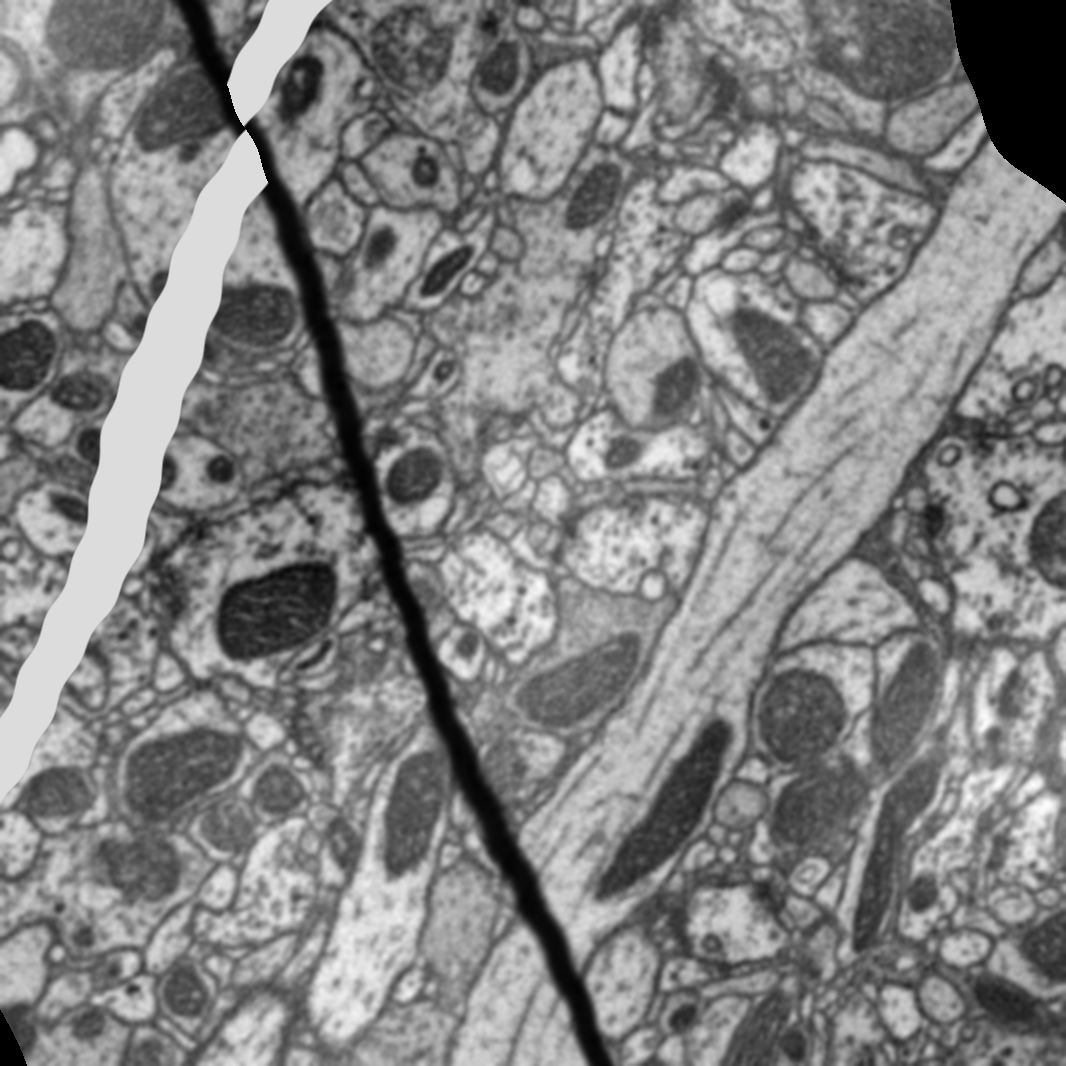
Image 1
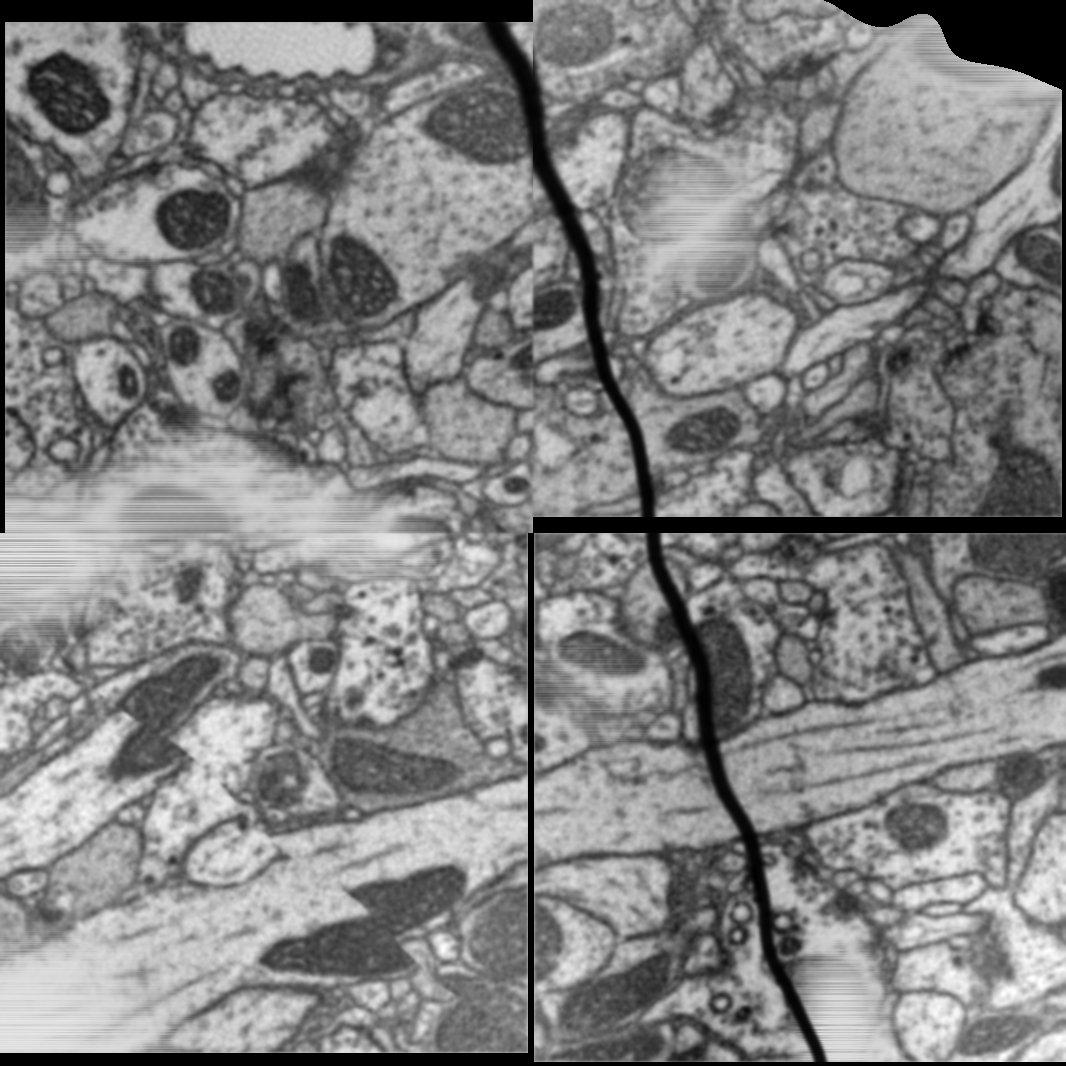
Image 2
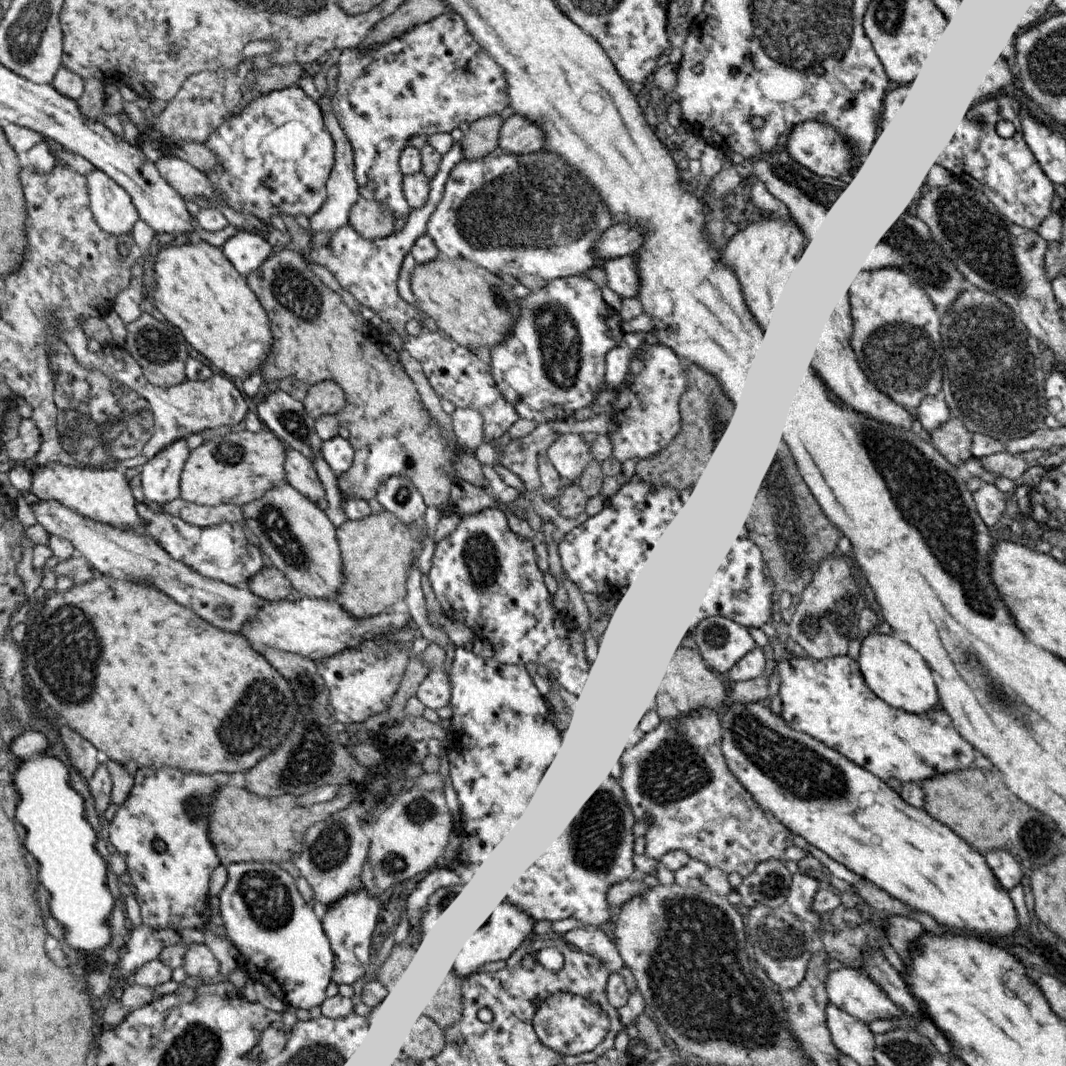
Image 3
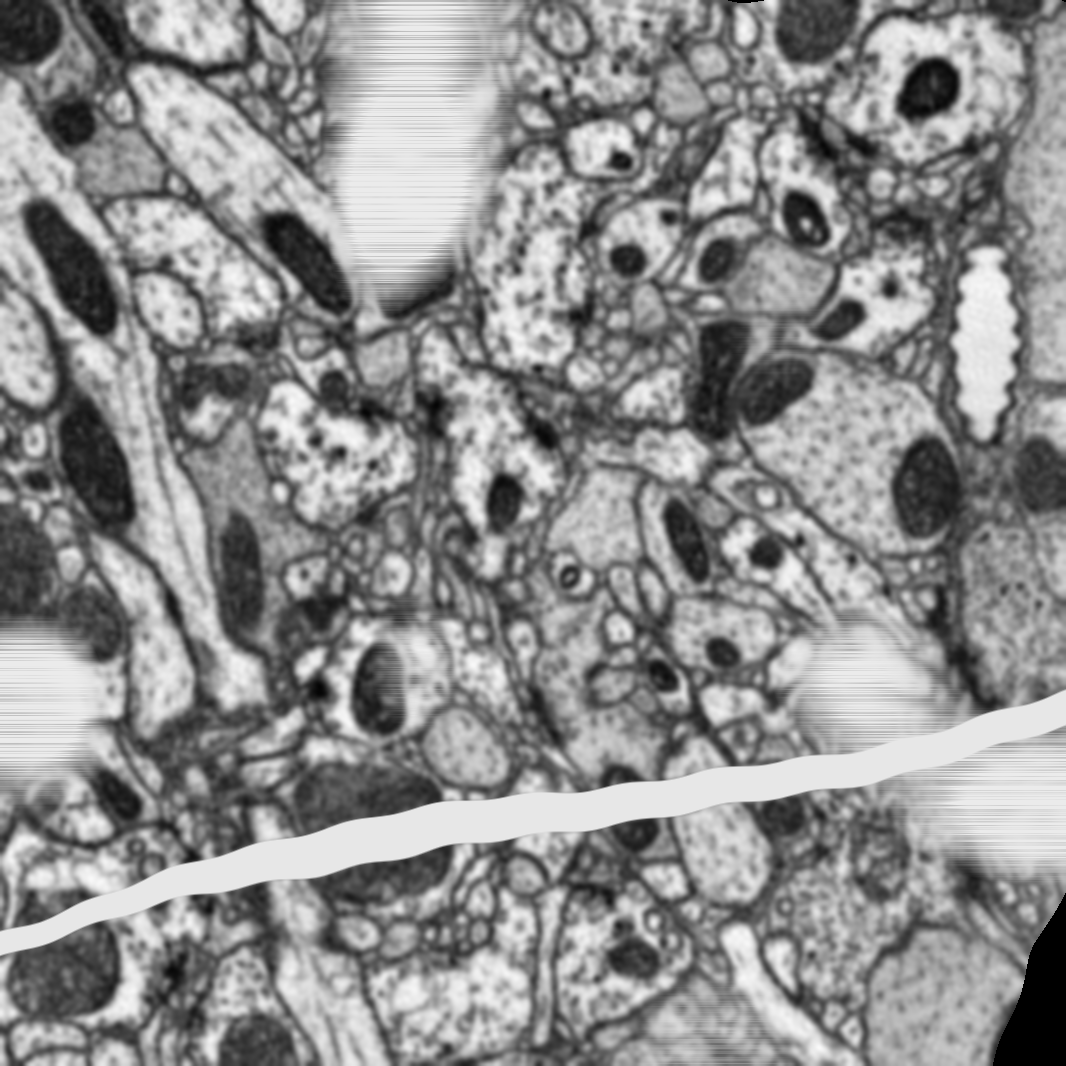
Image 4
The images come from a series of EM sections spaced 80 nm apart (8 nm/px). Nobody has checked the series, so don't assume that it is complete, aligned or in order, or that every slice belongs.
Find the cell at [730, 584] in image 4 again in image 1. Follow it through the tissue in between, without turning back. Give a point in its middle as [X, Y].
[354, 181]

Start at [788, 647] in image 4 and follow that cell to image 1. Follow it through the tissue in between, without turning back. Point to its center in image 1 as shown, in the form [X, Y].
[362, 136]

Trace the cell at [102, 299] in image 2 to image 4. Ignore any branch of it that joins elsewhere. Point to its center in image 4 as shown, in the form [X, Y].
[679, 97]

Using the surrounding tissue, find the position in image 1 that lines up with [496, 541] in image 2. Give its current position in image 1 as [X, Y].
[507, 436]

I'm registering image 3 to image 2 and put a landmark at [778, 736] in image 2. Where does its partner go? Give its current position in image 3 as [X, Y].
[552, 133]

